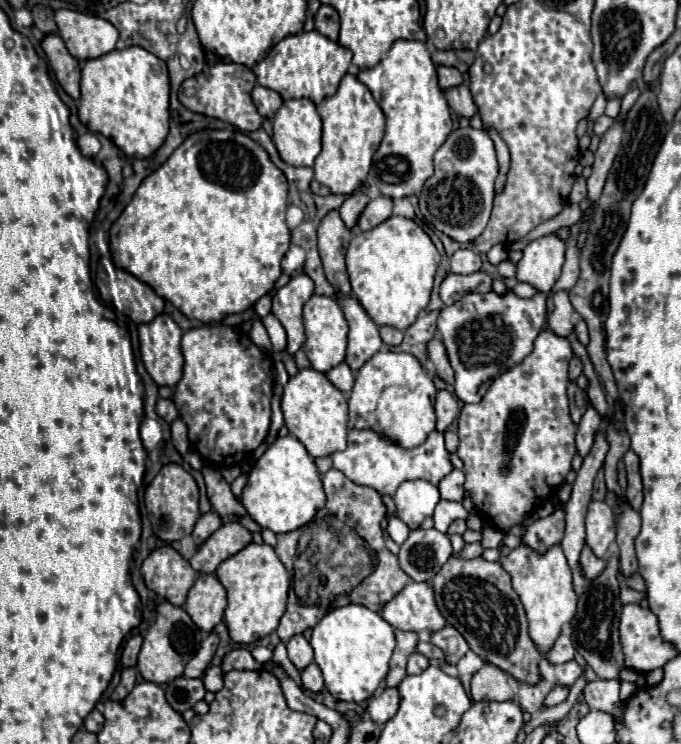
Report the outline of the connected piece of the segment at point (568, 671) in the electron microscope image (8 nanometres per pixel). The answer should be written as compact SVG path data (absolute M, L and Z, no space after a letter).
M572 659L568 663L562 663L562 665L556 665L554 667L554 675L558 679L560 685L574 685L574 681L582 675L582 667Z

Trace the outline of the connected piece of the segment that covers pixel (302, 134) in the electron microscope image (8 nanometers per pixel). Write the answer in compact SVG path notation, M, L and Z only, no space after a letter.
M288 99L274 113L274 145L280 157L294 167L312 167L314 159L320 153L320 137L322 137L322 121L316 111L316 105L310 99Z

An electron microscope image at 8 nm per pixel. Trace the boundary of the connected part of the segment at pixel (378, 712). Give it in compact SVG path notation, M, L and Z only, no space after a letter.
M386 687L384 693L380 697L372 697L370 703L368 703L368 713L370 713L370 719L374 723L380 723L384 725L388 719L392 719L398 711L398 689L396 687Z

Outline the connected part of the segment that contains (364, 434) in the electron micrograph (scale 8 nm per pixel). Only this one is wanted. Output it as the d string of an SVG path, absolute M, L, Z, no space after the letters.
M350 429L348 431L348 449L338 451L332 455L334 469L342 471L348 479L352 479L358 485L366 485L376 489L378 493L394 495L398 485L404 481L424 479L432 485L438 485L438 481L452 471L452 463L448 461L448 451L444 447L444 437L438 431L432 431L428 439L412 449L400 447L396 441L388 439L382 433L376 433L372 429Z

